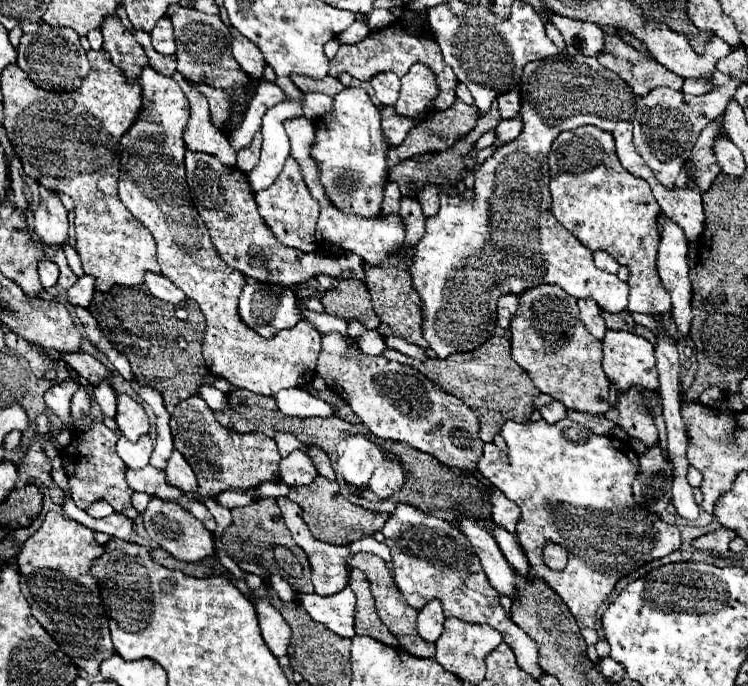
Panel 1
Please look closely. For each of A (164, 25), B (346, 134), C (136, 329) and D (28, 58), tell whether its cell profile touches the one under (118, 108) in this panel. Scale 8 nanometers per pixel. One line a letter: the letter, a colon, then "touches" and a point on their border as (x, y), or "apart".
A: apart
B: apart
C: touches (119, 285)
D: touches (52, 90)

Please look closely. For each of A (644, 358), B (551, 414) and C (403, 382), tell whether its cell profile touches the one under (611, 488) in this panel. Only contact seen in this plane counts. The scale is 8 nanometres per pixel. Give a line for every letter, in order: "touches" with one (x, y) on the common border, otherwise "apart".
A: apart
B: touches (554, 422)
C: touches (480, 458)

